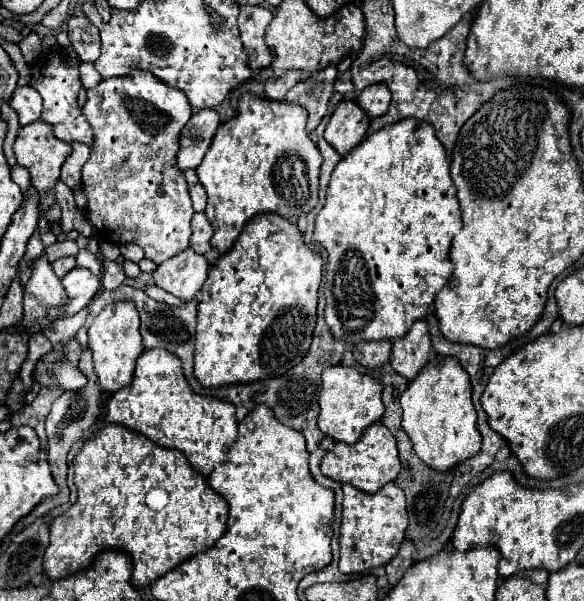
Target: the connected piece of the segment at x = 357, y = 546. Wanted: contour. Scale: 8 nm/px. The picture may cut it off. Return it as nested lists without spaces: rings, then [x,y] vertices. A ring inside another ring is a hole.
[[[389,482],[379,492],[361,492],[355,486],[343,486],[343,514],[339,526],[339,570],[343,574],[361,574],[387,564],[399,550],[407,528],[405,494],[399,486]]]

